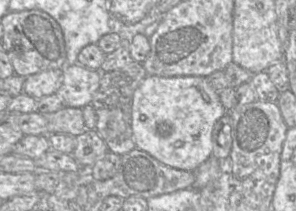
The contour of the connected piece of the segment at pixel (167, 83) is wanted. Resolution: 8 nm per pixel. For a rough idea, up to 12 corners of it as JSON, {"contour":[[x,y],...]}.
{"contour":[[147,74],[135,145],[193,172],[227,110],[206,77]]}

